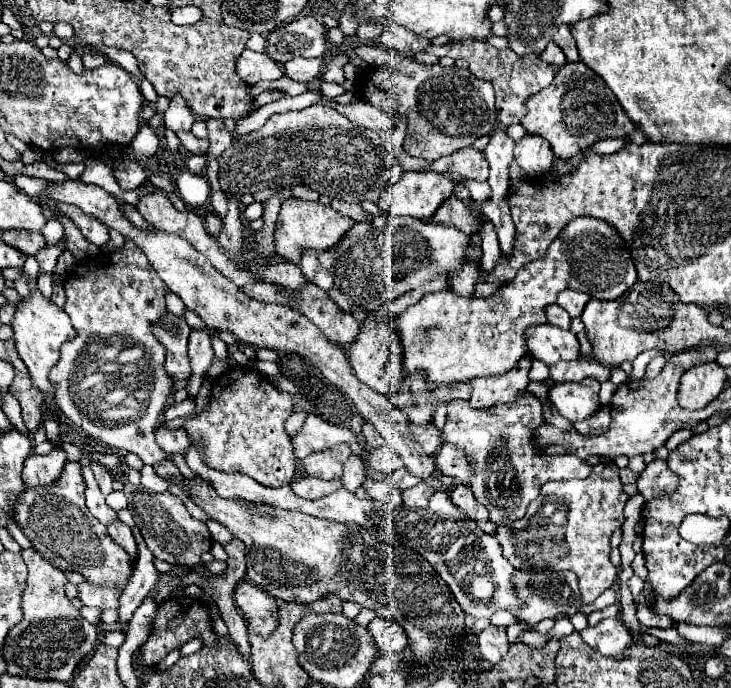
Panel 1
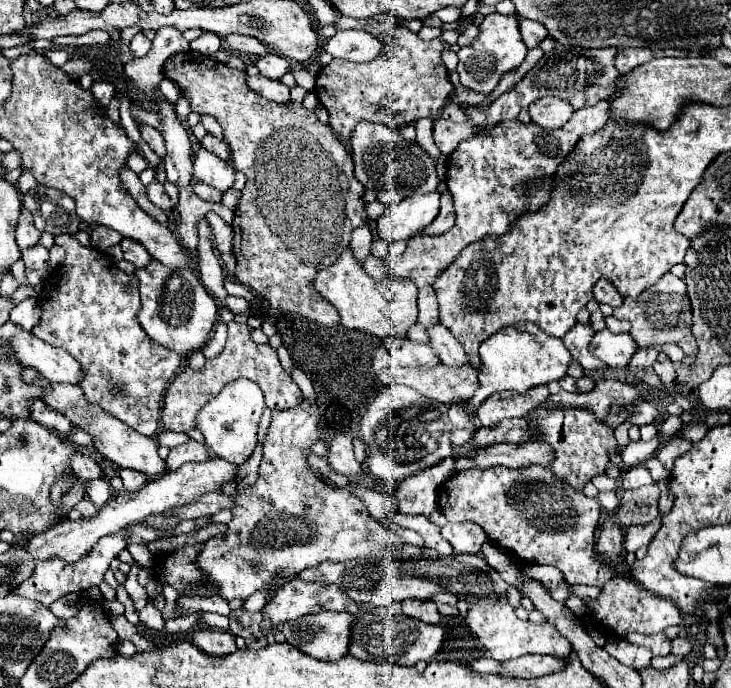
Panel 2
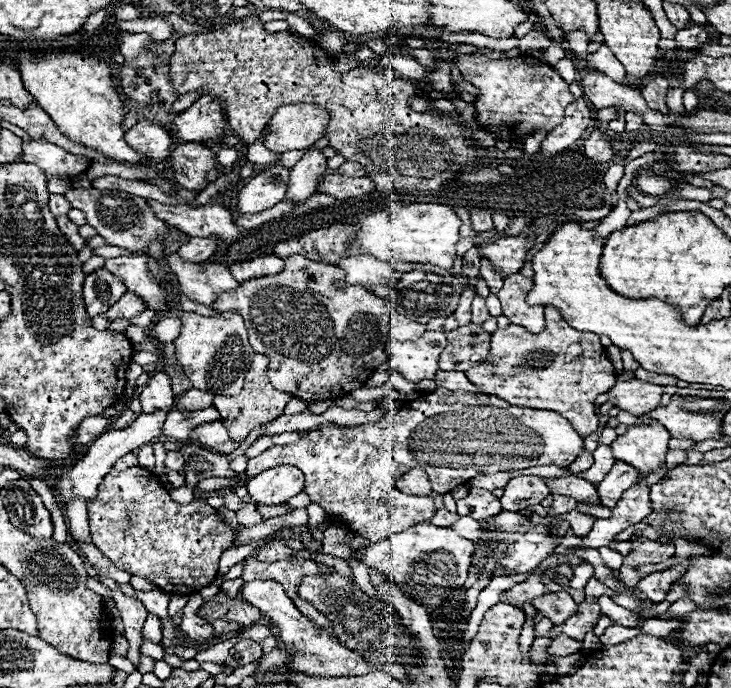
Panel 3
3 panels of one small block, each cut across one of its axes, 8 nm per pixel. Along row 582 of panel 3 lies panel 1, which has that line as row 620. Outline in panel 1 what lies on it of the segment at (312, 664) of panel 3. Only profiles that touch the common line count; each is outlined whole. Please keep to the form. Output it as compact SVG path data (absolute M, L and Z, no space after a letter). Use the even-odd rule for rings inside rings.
M242 582L234 594L236 606L244 614L250 630L254 630L260 638L268 638L278 626L278 604L266 592L256 588L250 582Z

